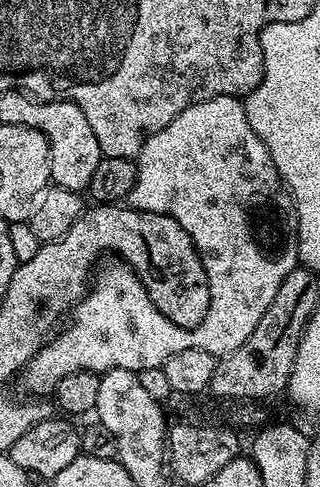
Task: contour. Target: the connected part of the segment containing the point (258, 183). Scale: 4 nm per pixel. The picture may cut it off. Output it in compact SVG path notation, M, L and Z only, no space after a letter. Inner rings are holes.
M218 96L191 104L181 110L165 130L157 130L157 134L150 136L137 157L137 182L129 204L139 212L168 213L182 228L190 231L192 240L201 244L203 240L211 282L211 305L207 317L195 328L177 326L157 310L132 265L122 258L104 259L94 273L89 291L70 313L67 329L65 324L62 330L56 331L23 369L21 379L32 397L50 397L61 378L74 372L102 374L110 368L120 368L137 374L141 370L162 368L173 354L181 354L181 350L190 348L212 352L217 358L226 356L257 330L257 322L261 322L261 314L273 306L281 282L285 282L287 275L300 263L299 218L295 215L294 199L265 142L261 142L253 126L249 126L247 106L240 97Z

